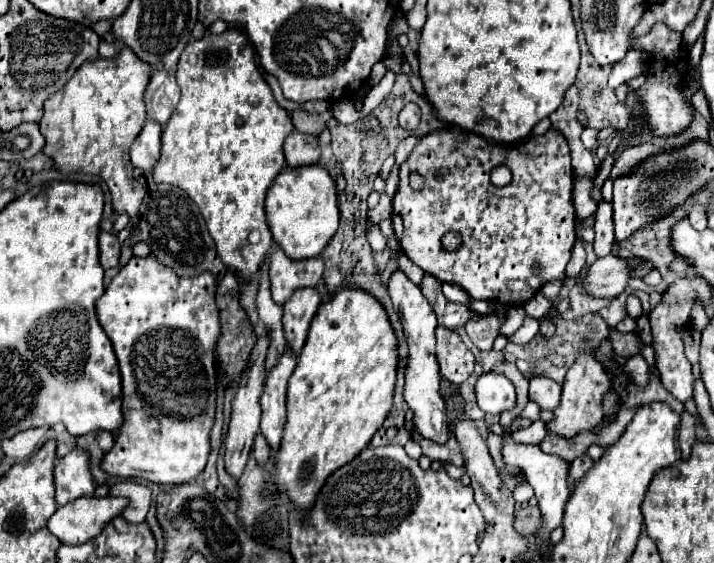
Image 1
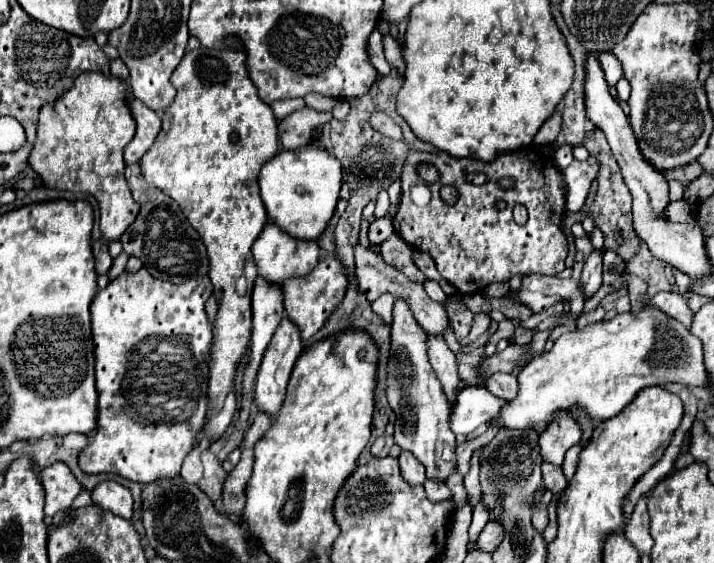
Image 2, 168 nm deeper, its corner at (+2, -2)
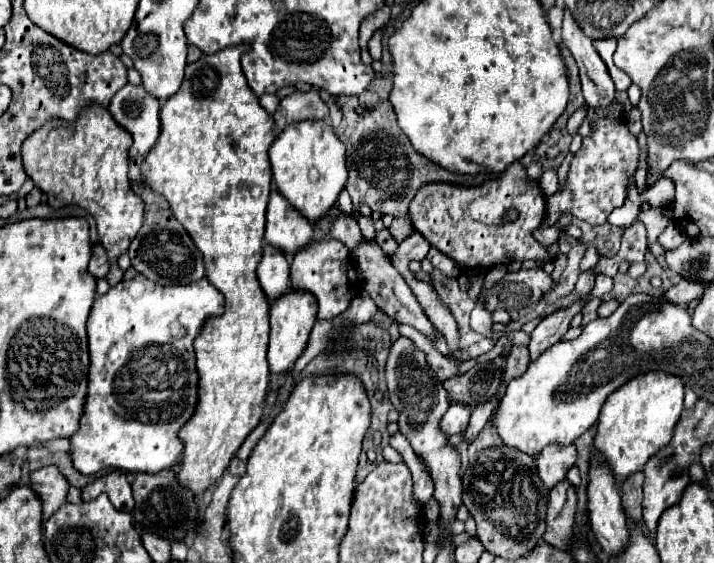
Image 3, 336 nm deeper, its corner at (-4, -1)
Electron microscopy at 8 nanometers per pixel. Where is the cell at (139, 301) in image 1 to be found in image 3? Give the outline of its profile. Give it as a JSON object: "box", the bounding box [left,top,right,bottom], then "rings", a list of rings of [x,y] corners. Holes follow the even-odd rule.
{"box":[71,274,223,474],"rings":[[[137,274],[133,280],[123,280],[117,286],[109,288],[109,292],[101,298],[95,300],[89,320],[87,320],[87,342],[89,342],[89,386],[87,386],[87,396],[85,396],[85,414],[81,416],[81,426],[77,434],[73,434],[71,440],[71,462],[81,474],[95,474],[103,468],[119,468],[127,472],[147,472],[147,474],[157,474],[159,470],[171,468],[179,462],[179,456],[183,452],[183,442],[179,440],[177,432],[179,428],[193,416],[195,404],[197,404],[197,368],[195,368],[195,352],[193,352],[193,340],[203,328],[205,320],[213,314],[221,314],[223,310],[223,296],[205,280],[197,280],[185,286],[159,286],[155,282],[149,282],[143,274]]]}

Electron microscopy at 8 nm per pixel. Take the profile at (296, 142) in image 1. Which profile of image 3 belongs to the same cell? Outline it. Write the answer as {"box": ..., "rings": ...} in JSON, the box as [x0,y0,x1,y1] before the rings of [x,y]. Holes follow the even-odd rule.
{"box":[273,90,328,132],"rings":[[[298,90],[281,98],[281,102],[273,114],[273,122],[275,122],[275,130],[281,132],[293,122],[299,122],[305,118],[313,118],[313,120],[325,118],[328,113],[327,105],[315,90]]]}

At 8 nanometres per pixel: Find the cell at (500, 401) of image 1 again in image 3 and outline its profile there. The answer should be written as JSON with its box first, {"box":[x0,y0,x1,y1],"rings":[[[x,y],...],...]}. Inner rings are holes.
{"box":[441,402,471,436],"rings":[[[453,402],[441,418],[441,432],[445,432],[447,436],[461,434],[469,424],[469,416],[471,416],[469,406],[457,406],[457,402]]]}

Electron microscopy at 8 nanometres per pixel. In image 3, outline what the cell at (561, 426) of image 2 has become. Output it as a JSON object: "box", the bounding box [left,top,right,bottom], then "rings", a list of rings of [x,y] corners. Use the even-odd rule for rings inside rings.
{"box":[537,444,577,490],"rings":[[[573,444],[547,446],[537,458],[537,472],[545,490],[551,490],[557,482],[565,480],[565,474],[575,464],[575,460],[577,460],[577,450]]]}

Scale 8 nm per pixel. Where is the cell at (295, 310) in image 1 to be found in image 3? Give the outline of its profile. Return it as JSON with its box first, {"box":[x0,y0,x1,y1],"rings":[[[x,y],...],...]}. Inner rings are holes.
{"box":[291,236,359,320],"rings":[[[325,236],[321,240],[309,242],[309,246],[305,246],[305,250],[299,250],[293,256],[291,286],[295,286],[297,290],[307,290],[317,298],[317,304],[319,304],[317,318],[331,320],[331,318],[343,314],[349,308],[349,304],[355,296],[355,290],[359,286],[359,278],[357,278],[353,262],[351,262],[349,248],[343,242],[337,242],[333,236]]]}

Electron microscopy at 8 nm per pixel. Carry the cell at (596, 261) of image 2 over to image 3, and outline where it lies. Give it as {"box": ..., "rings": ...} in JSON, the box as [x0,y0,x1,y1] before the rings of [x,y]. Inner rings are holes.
{"box":[529,300,583,362],"rings":[[[577,300],[573,306],[569,306],[567,310],[555,312],[551,316],[547,316],[545,320],[541,320],[541,324],[531,332],[531,340],[529,340],[529,352],[531,352],[531,362],[535,362],[537,356],[541,356],[545,350],[549,350],[553,344],[561,342],[561,338],[565,336],[565,332],[569,330],[569,322],[571,318],[583,310],[581,300]]]}

